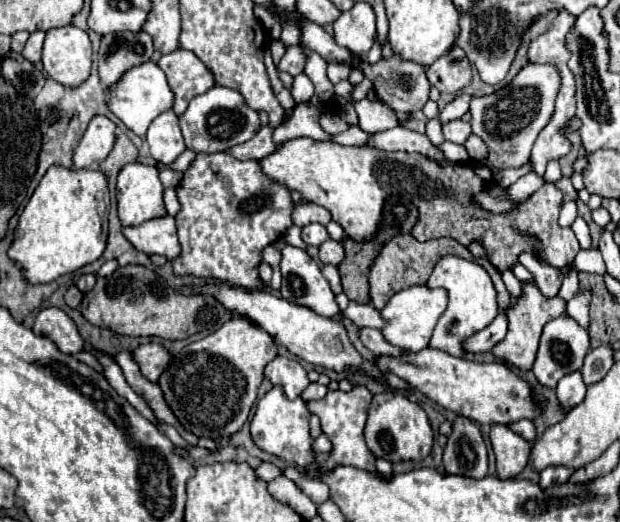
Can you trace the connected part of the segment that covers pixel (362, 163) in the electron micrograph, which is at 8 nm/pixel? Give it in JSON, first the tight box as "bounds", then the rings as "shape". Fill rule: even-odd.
{"bounds":[259,138,581,270],"shape":[[[293,138],[277,144],[277,150],[259,160],[263,174],[297,190],[305,200],[323,206],[331,218],[343,226],[351,238],[369,238],[375,234],[381,222],[381,210],[387,196],[401,196],[405,202],[413,202],[419,208],[419,220],[411,234],[425,242],[431,238],[449,236],[467,246],[473,238],[481,238],[489,250],[489,260],[497,270],[507,270],[517,262],[519,252],[535,252],[533,240],[541,242],[541,262],[555,268],[563,268],[573,262],[581,250],[575,232],[563,230],[557,224],[563,194],[553,184],[543,184],[531,198],[517,210],[517,214],[493,214],[471,202],[471,196],[485,188],[485,182],[475,176],[473,164],[459,162],[441,166],[421,154],[409,152],[385,152],[371,146],[341,146],[335,142],[317,142],[313,138]],[[523,234],[531,238],[523,238]]]}

